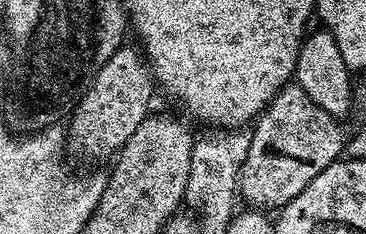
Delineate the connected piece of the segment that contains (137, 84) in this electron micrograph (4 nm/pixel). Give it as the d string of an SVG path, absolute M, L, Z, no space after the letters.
M129 43L121 48L99 67L93 76L93 82L81 100L77 102L67 121L67 141L81 153L89 157L112 158L125 144L131 135L135 135L135 127L150 116L149 104L153 101L155 82L153 72L149 70L149 62L140 48L132 49Z

